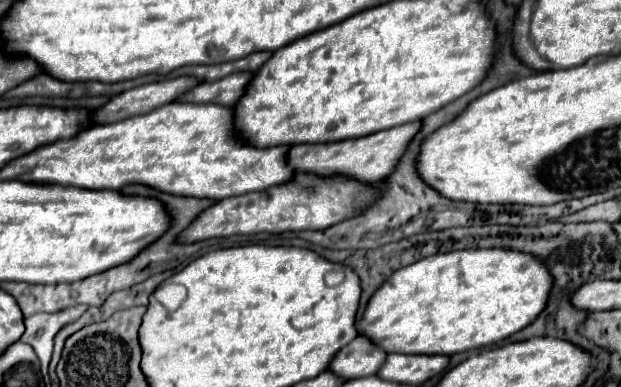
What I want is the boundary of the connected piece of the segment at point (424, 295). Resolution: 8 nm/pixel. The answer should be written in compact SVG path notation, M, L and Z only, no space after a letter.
M478 247L438 253L398 269L368 301L360 331L366 337L372 337L372 341L376 341L386 353L454 355L504 341L516 331L528 327L544 311L552 287L554 277L548 273L544 261L524 251Z

